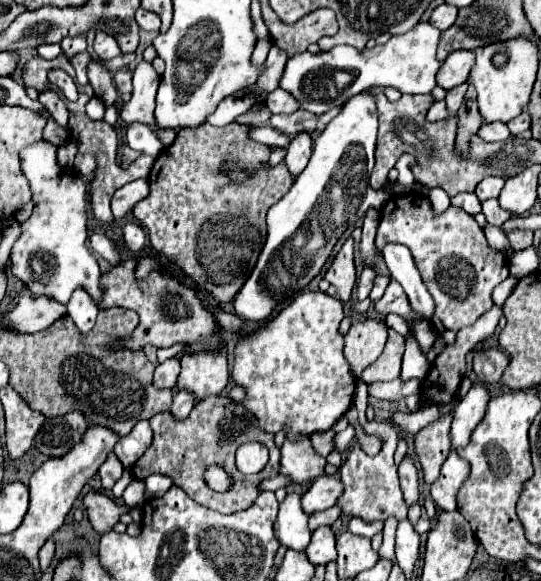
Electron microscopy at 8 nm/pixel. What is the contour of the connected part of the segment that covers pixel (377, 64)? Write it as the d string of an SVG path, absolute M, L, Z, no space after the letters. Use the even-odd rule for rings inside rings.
M419 22L403 36L391 36L385 44L377 44L373 50L357 52L353 46L337 46L331 48L329 52L319 52L319 54L303 52L287 62L279 86L289 94L293 94L301 104L301 108L313 114L323 114L333 106L345 104L351 96L371 86L381 86L381 88L393 86L399 88L403 94L431 94L431 90L437 86L435 74L441 66L435 56L439 36L441 32L433 28L429 22ZM339 70L351 74L351 84L347 84L345 88L337 88L335 74Z

